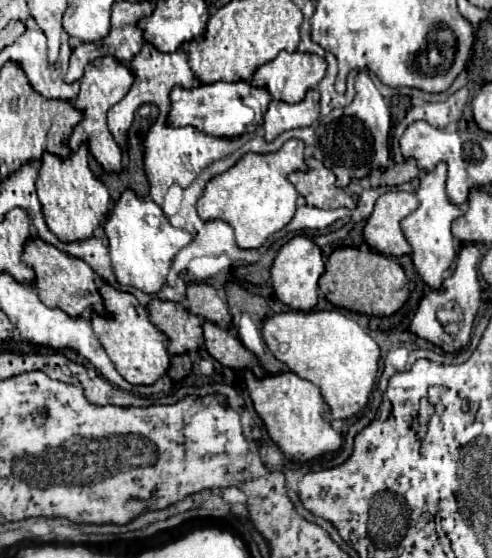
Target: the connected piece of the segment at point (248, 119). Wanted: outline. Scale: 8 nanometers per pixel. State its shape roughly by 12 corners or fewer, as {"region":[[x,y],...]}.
{"region":[[248,82],[174,88],[168,126],[208,136],[258,130],[272,98]]}

